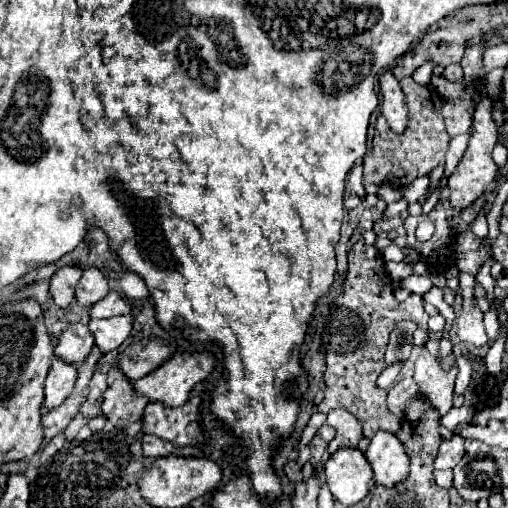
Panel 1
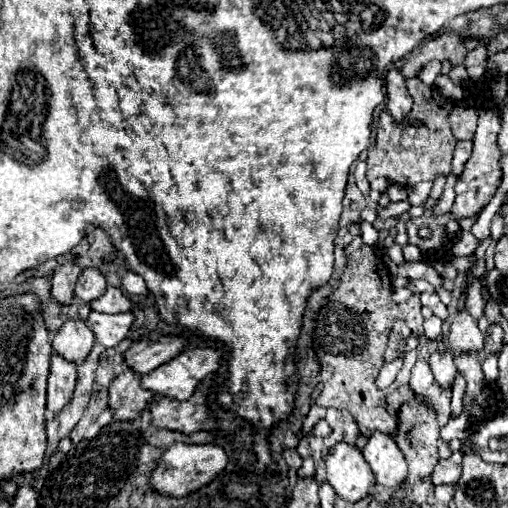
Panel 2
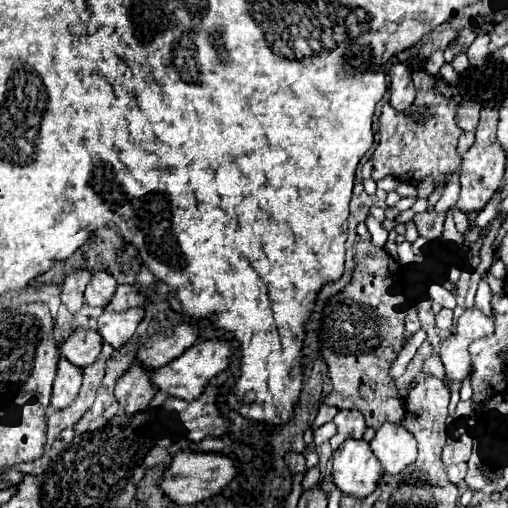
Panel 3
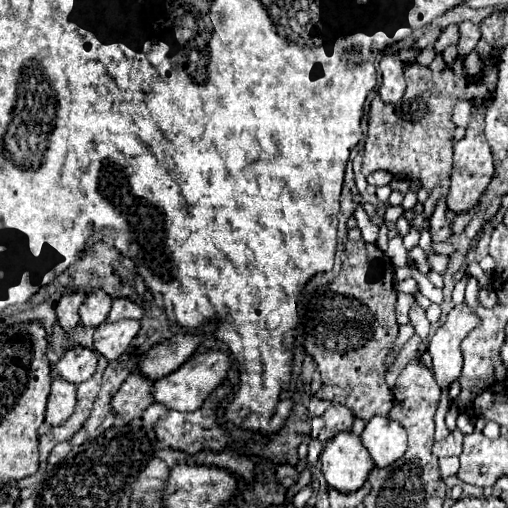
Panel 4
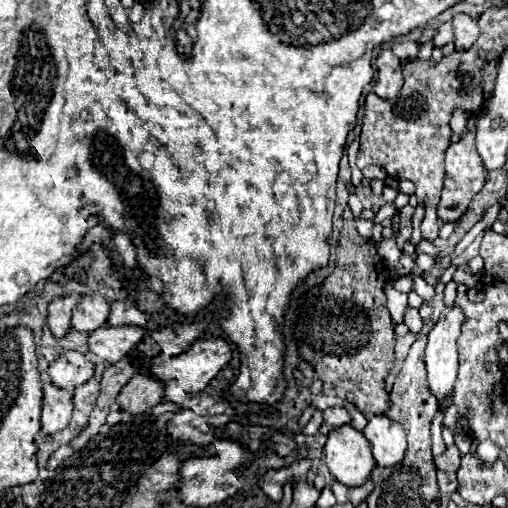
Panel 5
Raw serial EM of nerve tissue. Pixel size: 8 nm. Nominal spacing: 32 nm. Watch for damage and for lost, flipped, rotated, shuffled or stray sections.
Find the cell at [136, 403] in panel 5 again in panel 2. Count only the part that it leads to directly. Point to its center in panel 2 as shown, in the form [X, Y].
[127, 401]

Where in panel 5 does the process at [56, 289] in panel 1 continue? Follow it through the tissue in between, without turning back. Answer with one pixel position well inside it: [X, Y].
[60, 310]

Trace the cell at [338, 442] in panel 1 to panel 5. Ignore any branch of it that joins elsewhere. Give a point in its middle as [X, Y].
[335, 417]

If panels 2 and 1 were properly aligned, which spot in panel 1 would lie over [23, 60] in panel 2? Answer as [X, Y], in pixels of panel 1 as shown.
[29, 59]

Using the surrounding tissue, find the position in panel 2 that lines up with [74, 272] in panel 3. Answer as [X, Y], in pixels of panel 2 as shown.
[65, 270]

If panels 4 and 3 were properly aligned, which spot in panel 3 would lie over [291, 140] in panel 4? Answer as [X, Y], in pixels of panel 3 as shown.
[301, 145]

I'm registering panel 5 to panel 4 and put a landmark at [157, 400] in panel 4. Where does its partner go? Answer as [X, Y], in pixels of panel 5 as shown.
[164, 401]

